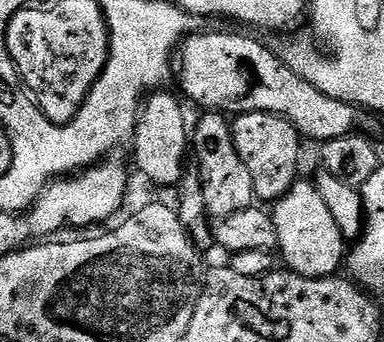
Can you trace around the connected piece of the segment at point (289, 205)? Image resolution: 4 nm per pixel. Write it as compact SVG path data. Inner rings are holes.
M294 183L290 193L273 205L272 215L278 235L277 251L282 252L282 260L286 263L283 265L296 274L308 278L335 275L344 260L342 235L315 185L302 183Z

